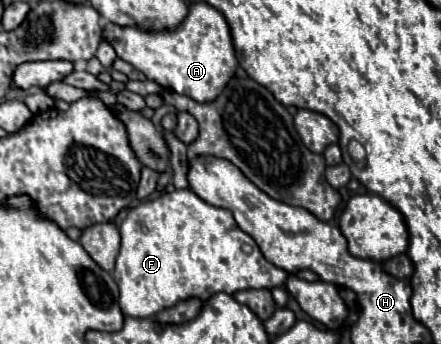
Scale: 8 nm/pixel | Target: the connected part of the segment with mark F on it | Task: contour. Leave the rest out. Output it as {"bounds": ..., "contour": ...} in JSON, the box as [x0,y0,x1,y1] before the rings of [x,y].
{"bounds":[112,188,288,318],"contour":[[[188,188],[162,194],[156,200],[146,200],[132,208],[126,220],[120,224],[120,236],[122,248],[112,276],[120,288],[120,308],[124,316],[148,318],[190,296],[208,300],[216,292],[234,294],[248,288],[276,288],[282,286],[288,278],[288,272],[268,262],[258,244],[240,230],[230,210],[204,202]]]}

